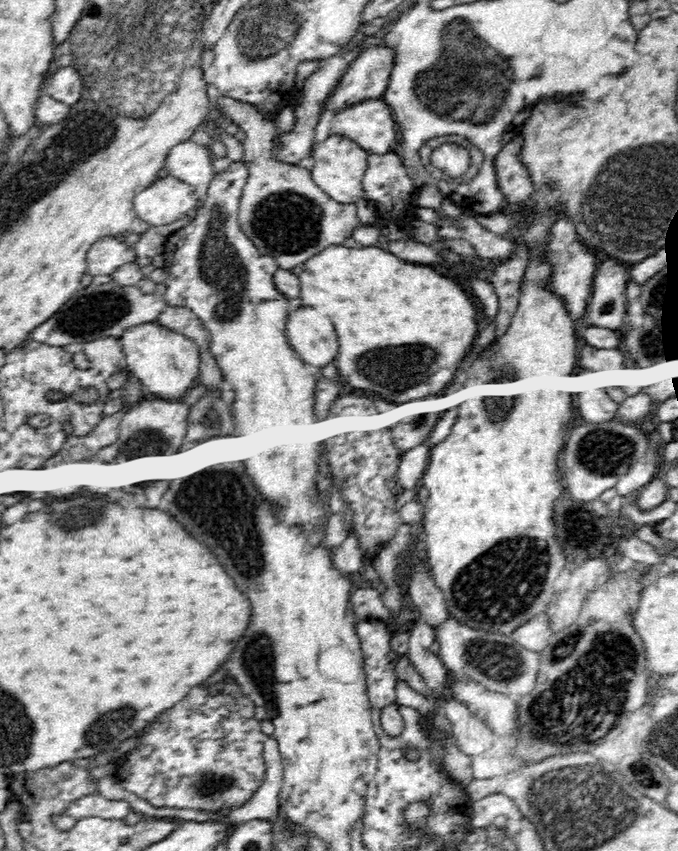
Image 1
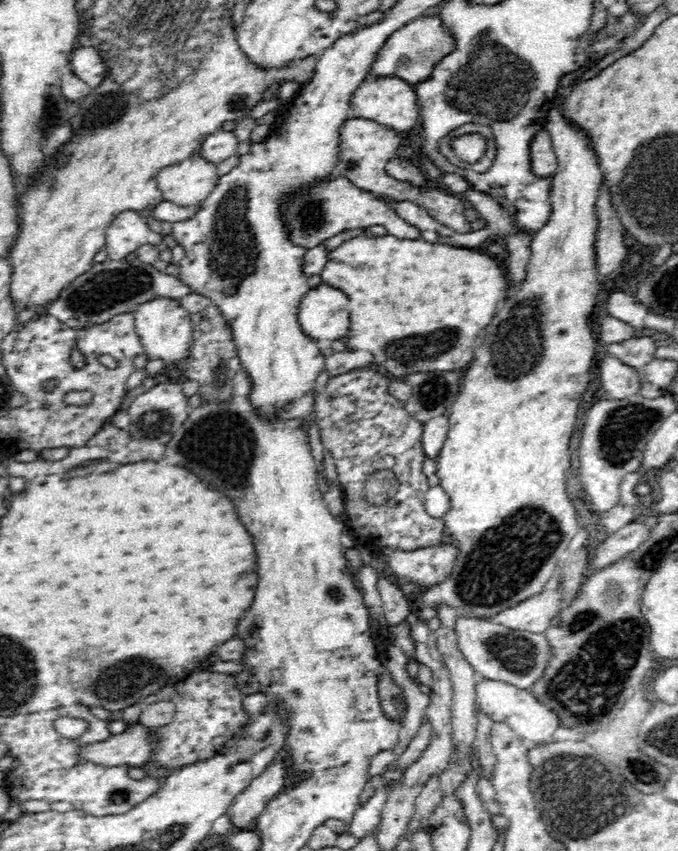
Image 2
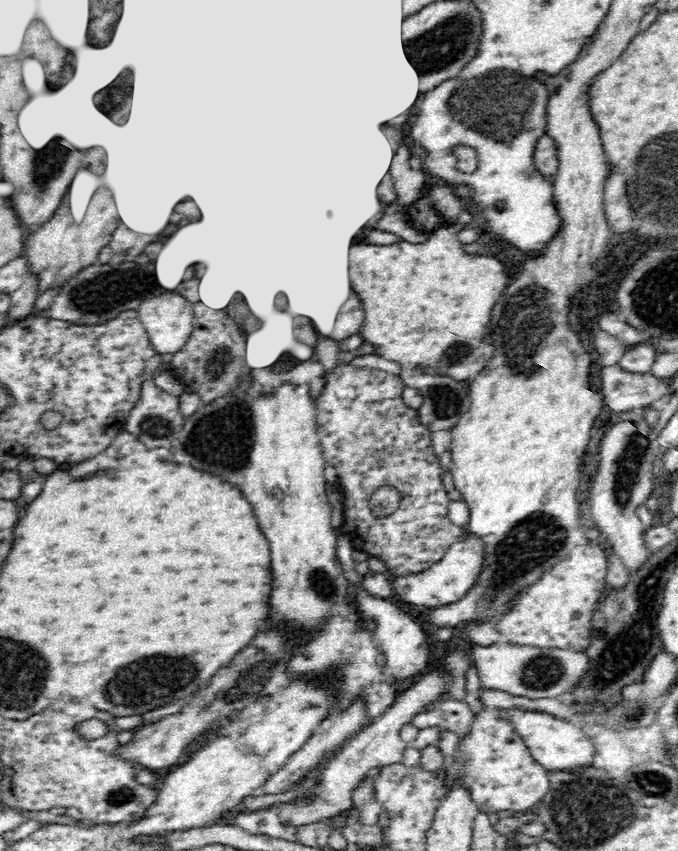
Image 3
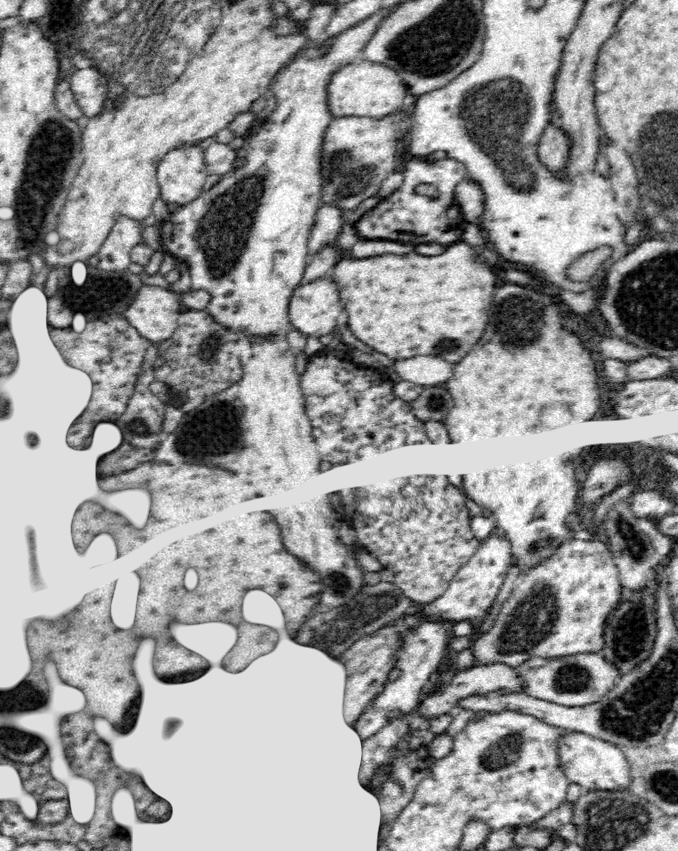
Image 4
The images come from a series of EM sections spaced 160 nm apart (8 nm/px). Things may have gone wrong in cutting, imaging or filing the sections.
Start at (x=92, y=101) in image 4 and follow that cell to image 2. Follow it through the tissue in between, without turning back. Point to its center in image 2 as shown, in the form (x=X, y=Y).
(x=87, y=64)

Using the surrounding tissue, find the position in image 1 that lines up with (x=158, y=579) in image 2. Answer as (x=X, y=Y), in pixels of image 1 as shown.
(x=161, y=621)

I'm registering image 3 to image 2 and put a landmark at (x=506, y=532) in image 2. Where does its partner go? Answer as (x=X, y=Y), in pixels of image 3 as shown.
(x=508, y=544)

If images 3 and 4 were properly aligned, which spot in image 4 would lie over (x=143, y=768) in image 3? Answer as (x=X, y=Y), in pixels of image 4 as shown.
(x=150, y=806)

